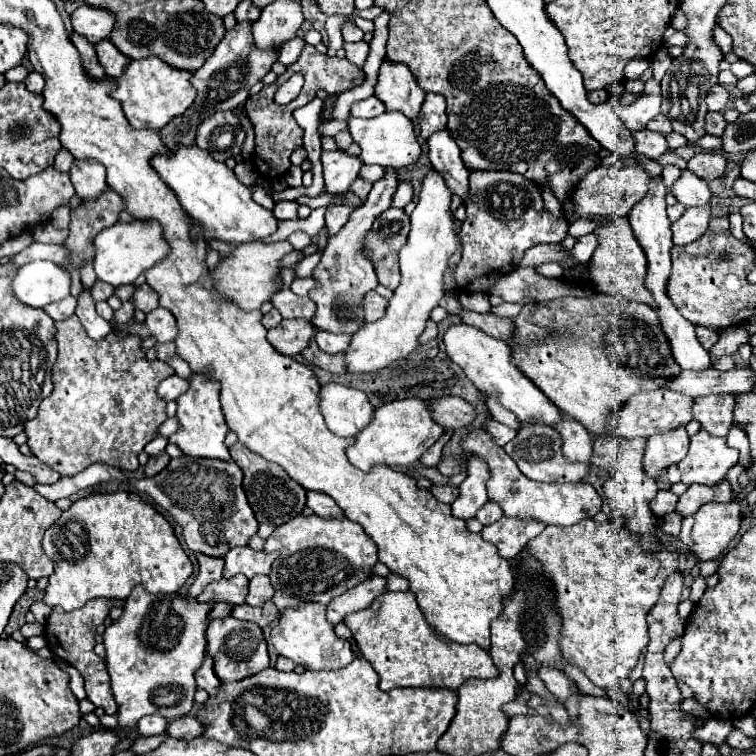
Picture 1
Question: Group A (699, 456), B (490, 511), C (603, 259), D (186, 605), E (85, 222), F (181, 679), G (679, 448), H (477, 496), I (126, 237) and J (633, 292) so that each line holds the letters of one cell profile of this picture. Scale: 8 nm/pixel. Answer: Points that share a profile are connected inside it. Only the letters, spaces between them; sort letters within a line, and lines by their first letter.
A
B
C J
D F
E
G
H
I

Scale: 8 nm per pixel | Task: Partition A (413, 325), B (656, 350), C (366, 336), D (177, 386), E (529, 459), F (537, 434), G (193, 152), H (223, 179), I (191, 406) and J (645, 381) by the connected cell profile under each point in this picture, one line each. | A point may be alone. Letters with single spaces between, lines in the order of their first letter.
A C
B J
D
E F
G H
I

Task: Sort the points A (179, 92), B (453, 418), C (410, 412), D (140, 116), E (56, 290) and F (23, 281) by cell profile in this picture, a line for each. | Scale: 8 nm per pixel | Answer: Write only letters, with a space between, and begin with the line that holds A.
A D
B
C
E F

